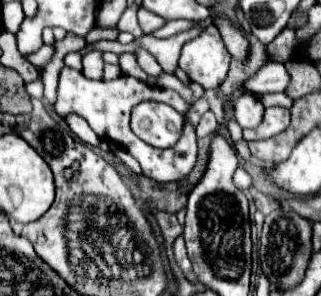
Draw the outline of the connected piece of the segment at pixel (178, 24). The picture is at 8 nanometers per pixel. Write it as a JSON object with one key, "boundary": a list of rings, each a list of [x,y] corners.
{"boundary":[[[178,19],[171,20],[165,23],[165,25],[159,30],[152,33],[157,38],[168,38],[173,35],[179,34],[184,31],[188,31],[195,26],[195,21]]]}

